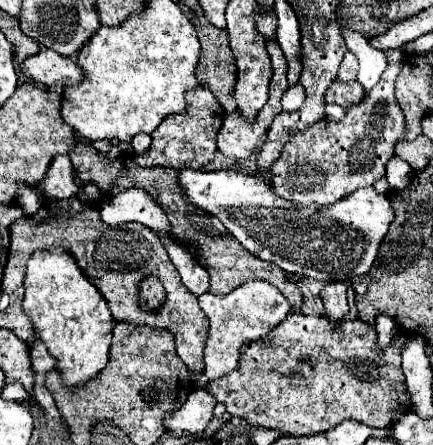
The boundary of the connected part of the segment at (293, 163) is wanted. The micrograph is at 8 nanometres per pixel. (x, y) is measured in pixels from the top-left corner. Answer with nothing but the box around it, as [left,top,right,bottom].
[269,48,407,206]

